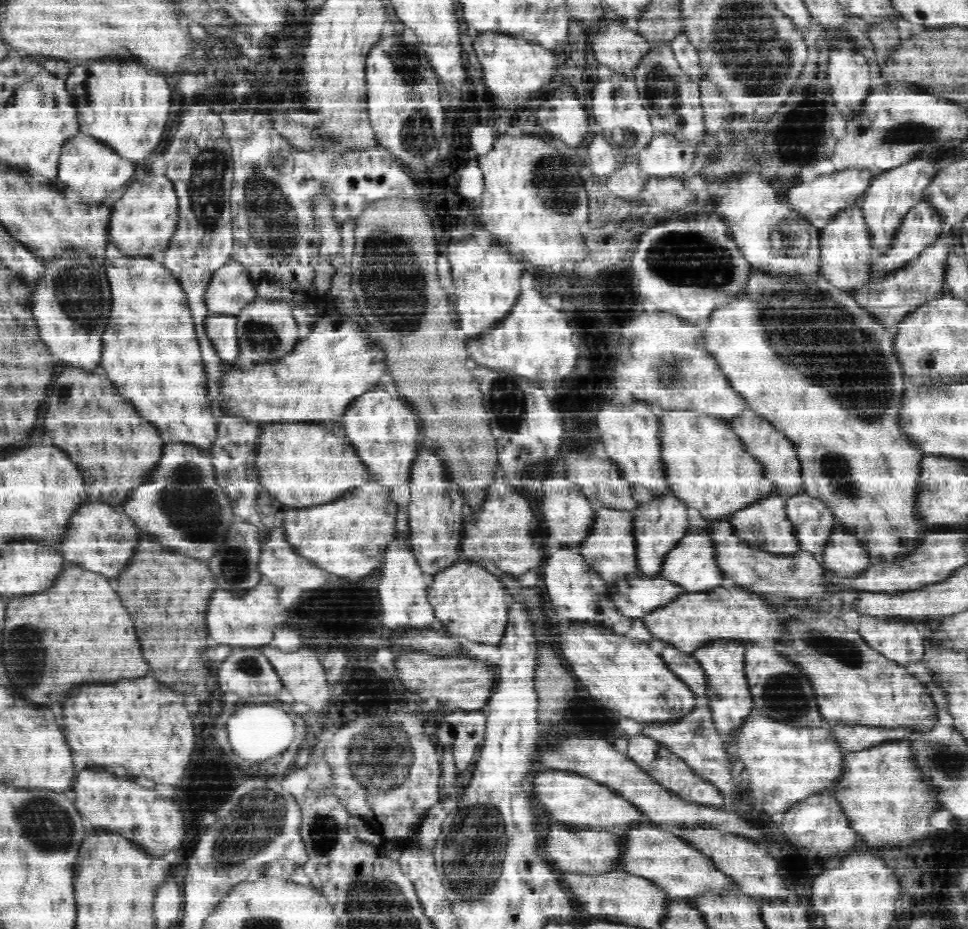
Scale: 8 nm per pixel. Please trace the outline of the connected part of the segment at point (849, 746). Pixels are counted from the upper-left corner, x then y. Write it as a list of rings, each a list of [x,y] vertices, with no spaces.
[[[833,723],[833,732],[837,740],[842,742],[842,748],[848,752],[858,752],[870,746],[876,746],[886,740],[900,740],[908,732],[904,729],[891,729],[862,725],[844,725]]]

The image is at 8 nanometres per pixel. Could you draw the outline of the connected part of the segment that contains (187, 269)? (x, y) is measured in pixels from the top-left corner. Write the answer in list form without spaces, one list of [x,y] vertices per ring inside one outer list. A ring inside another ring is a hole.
[[[192,106],[180,120],[174,138],[164,152],[168,162],[168,176],[172,178],[179,196],[179,223],[174,238],[165,252],[165,264],[174,276],[183,284],[188,295],[188,304],[193,314],[196,334],[202,346],[208,390],[212,396],[218,396],[220,386],[232,365],[216,354],[216,347],[206,332],[208,310],[206,293],[214,272],[228,260],[232,252],[231,204],[230,195],[233,186],[234,159],[230,156],[230,142],[224,136],[224,126],[218,112],[212,112],[208,106]],[[204,168],[205,178],[200,178]]]

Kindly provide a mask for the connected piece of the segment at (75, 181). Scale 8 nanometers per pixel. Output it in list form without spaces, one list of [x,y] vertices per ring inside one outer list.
[[[78,133],[62,147],[56,179],[64,183],[68,195],[88,205],[90,202],[102,204],[102,200],[108,200],[112,194],[117,197],[116,192],[122,193],[139,174],[132,161],[118,156],[100,141]]]

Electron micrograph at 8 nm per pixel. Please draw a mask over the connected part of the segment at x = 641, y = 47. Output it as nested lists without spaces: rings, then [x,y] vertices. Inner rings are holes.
[[[619,21],[596,36],[594,56],[600,64],[610,66],[616,74],[630,74],[650,52],[650,46],[643,34],[624,27]]]

